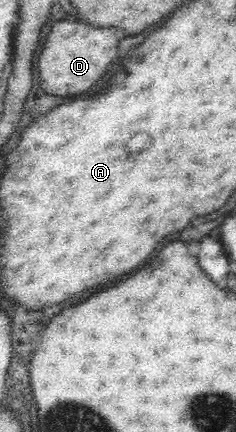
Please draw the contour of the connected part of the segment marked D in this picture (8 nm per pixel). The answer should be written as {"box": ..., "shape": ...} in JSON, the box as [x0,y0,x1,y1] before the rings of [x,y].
{"box":[37,19,119,95],"shape":[[[67,19],[53,23],[45,47],[37,59],[43,89],[49,95],[79,95],[91,89],[119,55],[119,39],[115,29],[93,27],[89,23],[71,23]]]}

